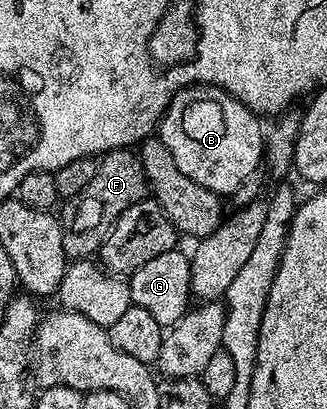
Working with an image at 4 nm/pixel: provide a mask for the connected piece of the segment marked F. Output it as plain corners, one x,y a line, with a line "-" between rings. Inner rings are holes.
131,147
115,148
112,152
103,153
94,170
94,178
84,187
82,194
74,194
63,201
58,212
60,229
64,232
62,246
69,261
95,257
102,242
110,234
114,222
118,222
118,218
123,212
130,210
134,202
145,199
149,192
142,162

